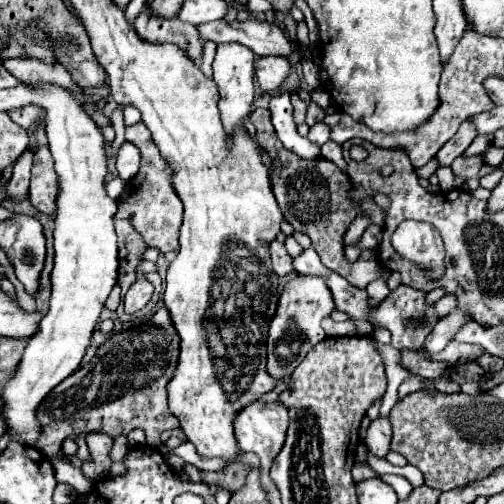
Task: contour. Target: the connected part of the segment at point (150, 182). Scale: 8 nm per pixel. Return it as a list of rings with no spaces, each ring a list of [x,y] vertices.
[[[144,122],[128,126],[126,140],[132,142],[140,150],[142,162],[140,162],[138,174],[126,184],[126,190],[118,200],[116,218],[128,220],[142,234],[142,238],[146,240],[150,248],[158,248],[160,252],[176,252],[178,250],[178,228],[182,224],[182,202],[172,186],[172,170],[162,158]]]

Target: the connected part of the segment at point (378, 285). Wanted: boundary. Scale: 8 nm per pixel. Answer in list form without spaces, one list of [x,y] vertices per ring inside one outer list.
[[[382,278],[370,282],[370,284],[366,286],[366,290],[368,290],[368,294],[370,294],[370,302],[372,302],[372,304],[382,302],[382,300],[390,294],[390,288],[388,288],[388,284],[386,284]]]

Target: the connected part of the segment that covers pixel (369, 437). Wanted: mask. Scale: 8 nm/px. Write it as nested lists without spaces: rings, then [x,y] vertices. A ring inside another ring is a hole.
[[[378,416],[376,420],[372,420],[364,440],[366,440],[366,446],[370,448],[372,454],[384,458],[386,452],[390,450],[390,440],[392,440],[390,420],[386,416]]]

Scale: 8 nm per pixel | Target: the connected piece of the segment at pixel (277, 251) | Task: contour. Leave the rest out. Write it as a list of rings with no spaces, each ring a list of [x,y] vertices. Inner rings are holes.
[[[274,240],[274,242],[270,244],[270,256],[272,256],[274,272],[276,272],[278,276],[284,276],[284,274],[292,272],[292,258],[288,256],[288,252],[286,252],[286,248],[284,248],[282,242]]]

